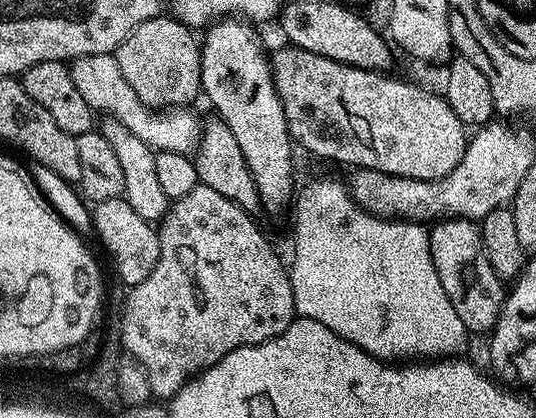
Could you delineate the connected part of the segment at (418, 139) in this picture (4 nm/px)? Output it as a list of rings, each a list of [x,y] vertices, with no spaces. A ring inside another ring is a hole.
[[[290,44],[284,47],[284,50],[272,53],[269,61],[292,143],[300,147],[303,145],[309,153],[328,158],[331,162],[340,162],[343,166],[376,170],[413,180],[437,180],[441,176],[449,176],[449,172],[461,164],[461,156],[465,156],[469,141],[469,130],[461,120],[457,120],[442,93],[435,91],[434,94],[423,86],[414,86],[399,78],[387,78],[391,76],[377,70],[346,66],[344,62],[329,60]]]

